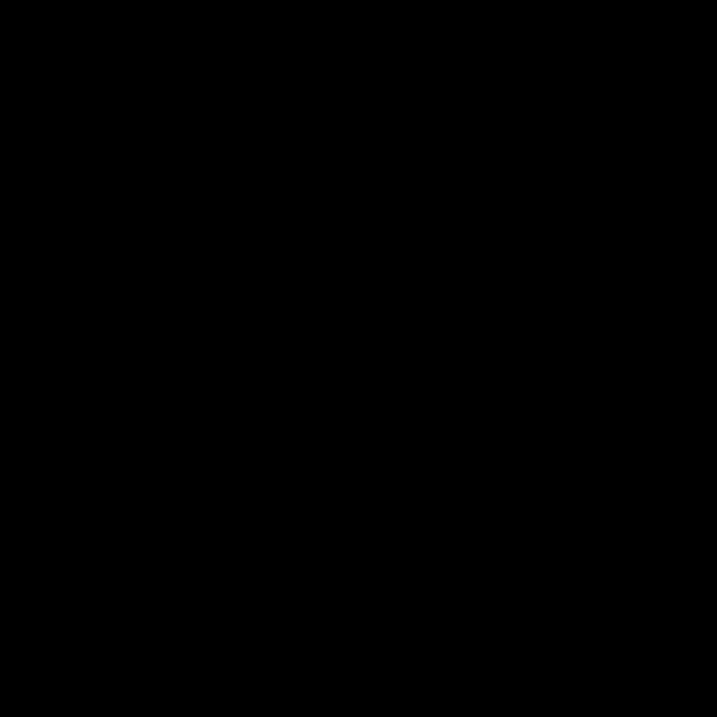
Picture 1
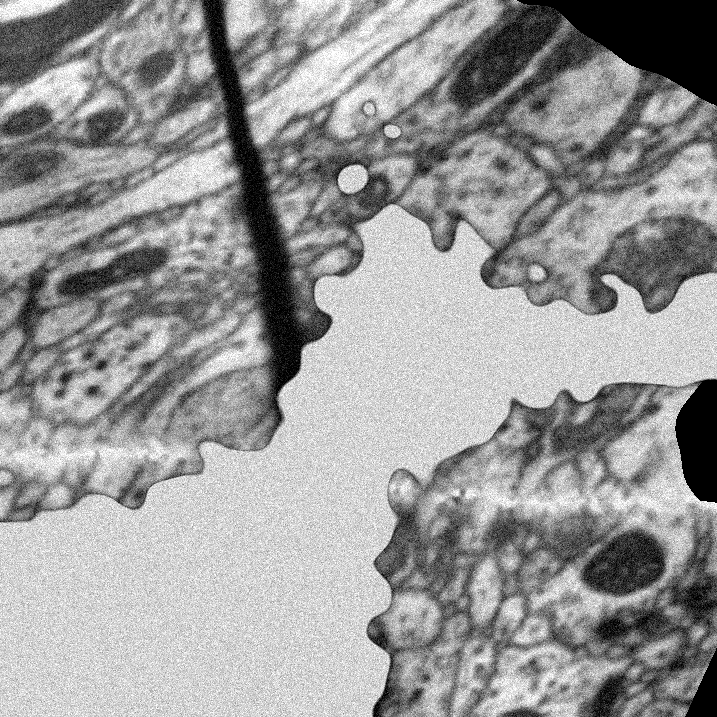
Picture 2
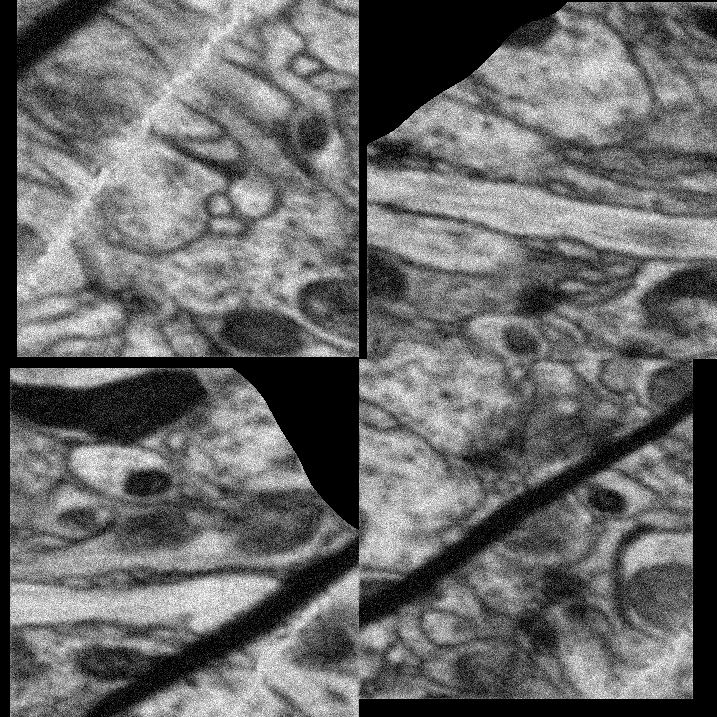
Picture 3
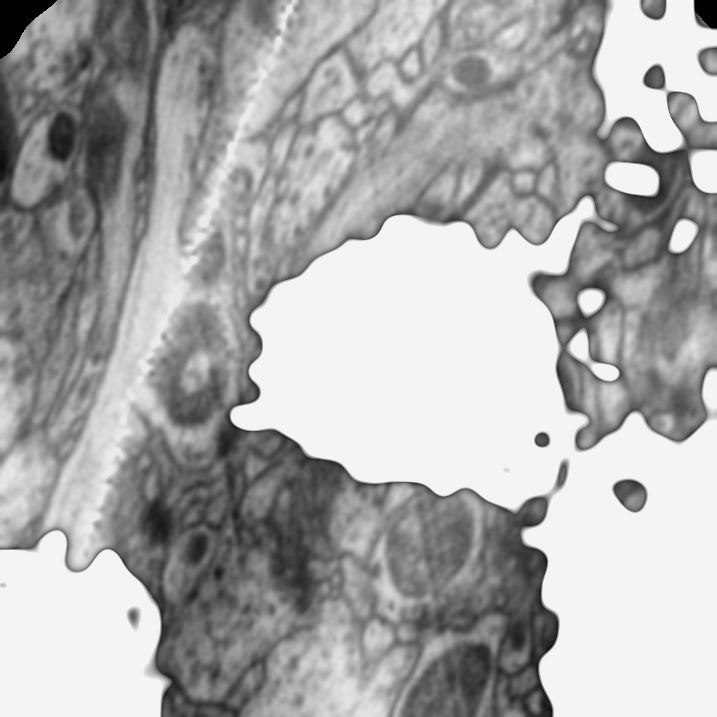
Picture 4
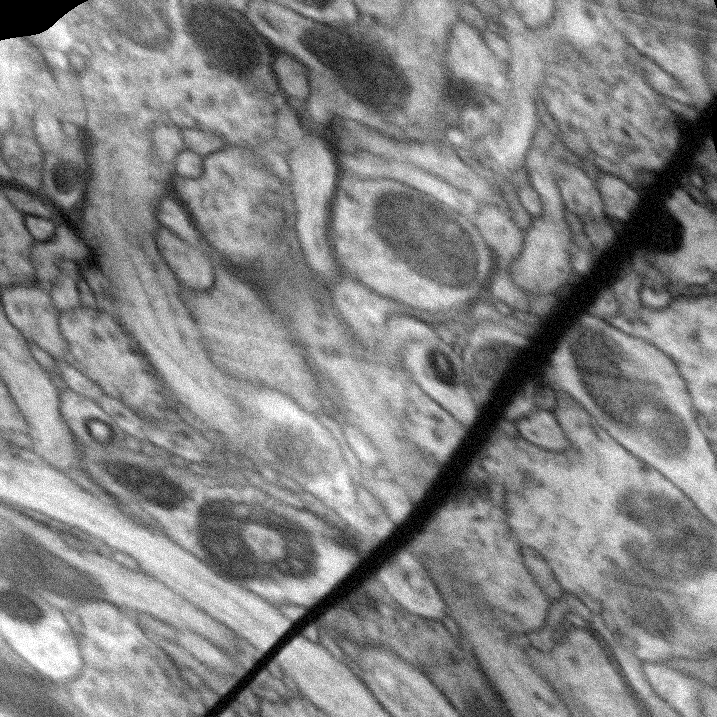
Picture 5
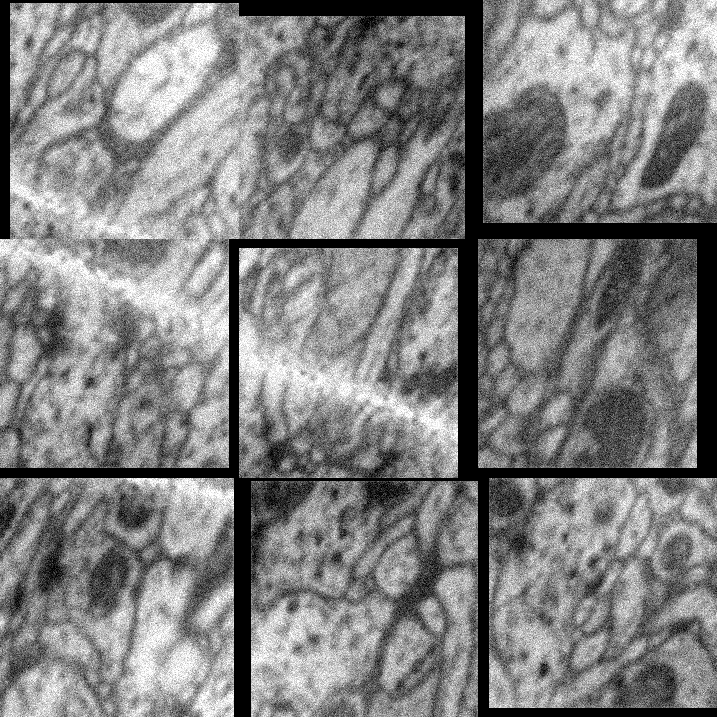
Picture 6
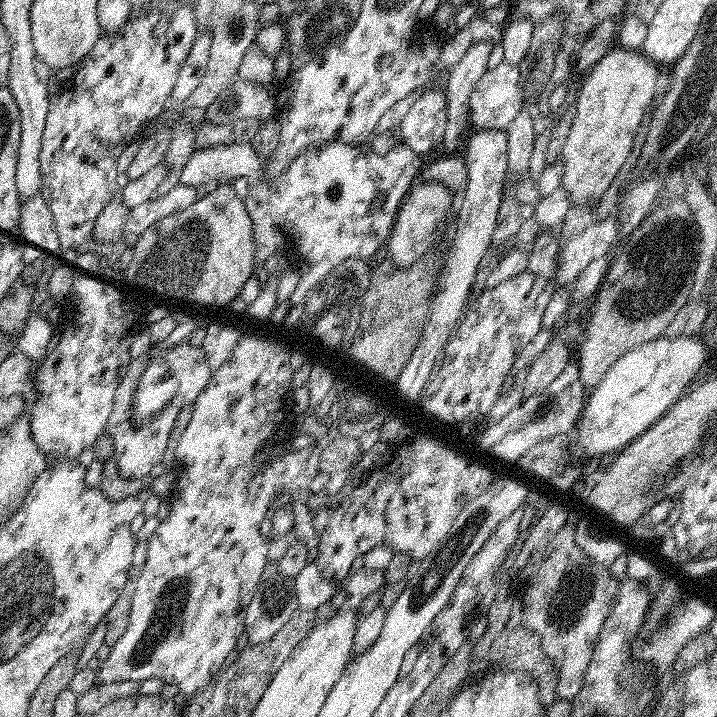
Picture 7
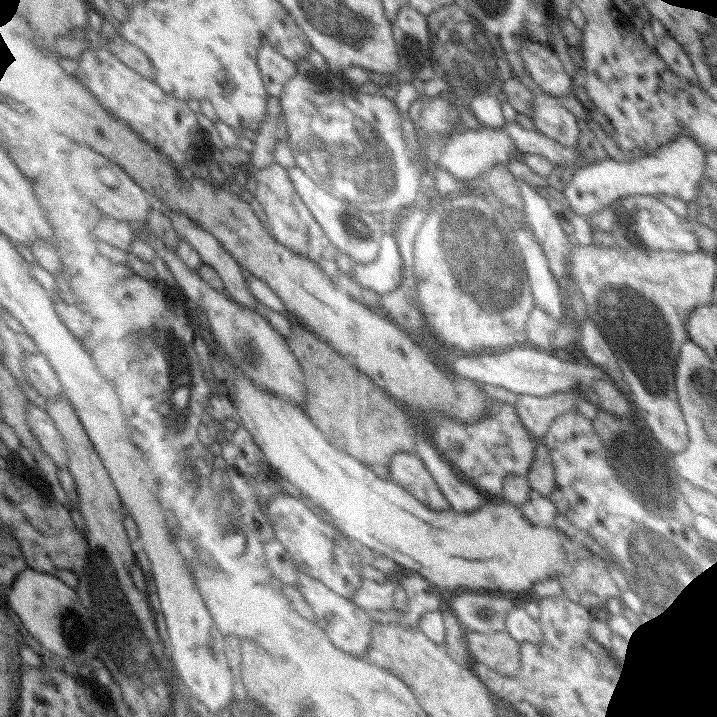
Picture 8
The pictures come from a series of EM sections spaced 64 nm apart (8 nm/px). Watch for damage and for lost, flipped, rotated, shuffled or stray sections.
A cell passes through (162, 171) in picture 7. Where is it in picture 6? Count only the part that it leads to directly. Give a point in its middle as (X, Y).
(587, 652)

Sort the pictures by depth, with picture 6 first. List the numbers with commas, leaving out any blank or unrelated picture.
6, 7, 2, 3, 4, 5, 8

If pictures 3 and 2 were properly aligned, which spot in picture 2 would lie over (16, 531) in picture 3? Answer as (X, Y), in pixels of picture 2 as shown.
(169, 108)

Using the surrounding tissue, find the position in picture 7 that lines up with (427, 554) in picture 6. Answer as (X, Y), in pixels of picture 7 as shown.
(458, 111)

